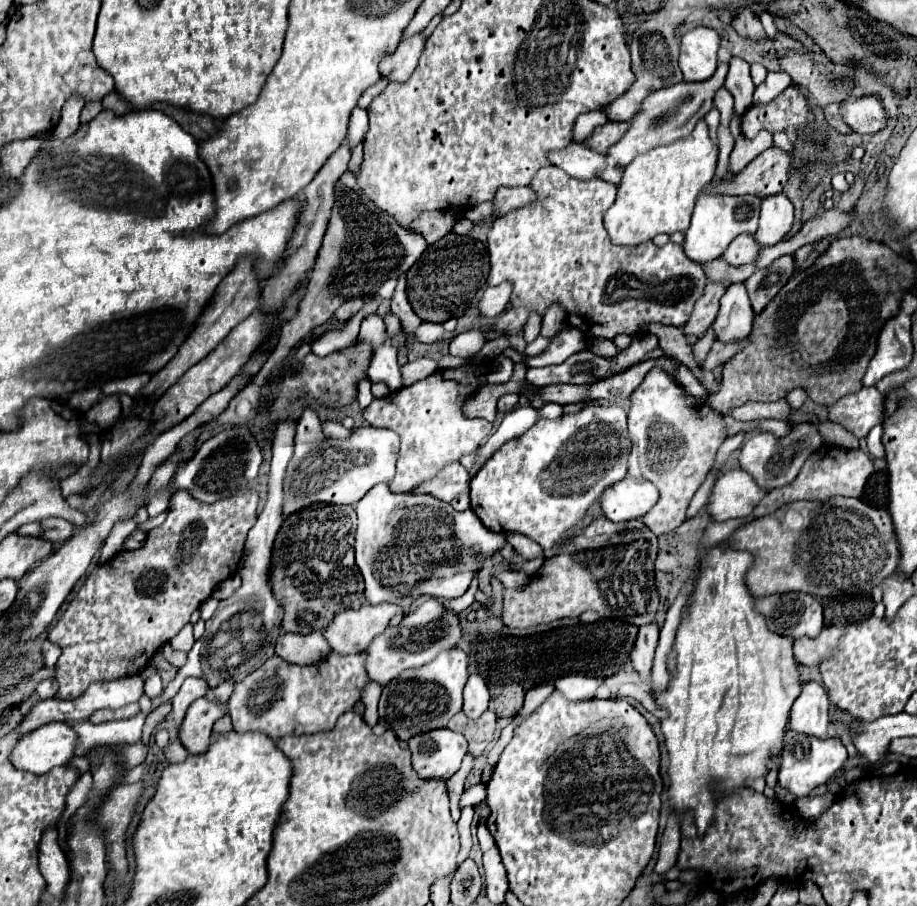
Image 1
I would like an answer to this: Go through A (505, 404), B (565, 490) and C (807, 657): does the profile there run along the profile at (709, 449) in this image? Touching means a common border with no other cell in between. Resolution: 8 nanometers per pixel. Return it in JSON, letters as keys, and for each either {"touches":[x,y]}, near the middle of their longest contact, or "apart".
{"A":"apart","B":{"touches":[630,443]},"C":"apart"}

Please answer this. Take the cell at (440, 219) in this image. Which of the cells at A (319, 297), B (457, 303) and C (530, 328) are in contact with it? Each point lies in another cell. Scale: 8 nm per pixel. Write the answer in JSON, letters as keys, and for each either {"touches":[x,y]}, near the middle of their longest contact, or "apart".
{"A":{"touches":[420,233]},"B":{"touches":[440,238]},"C":"apart"}

